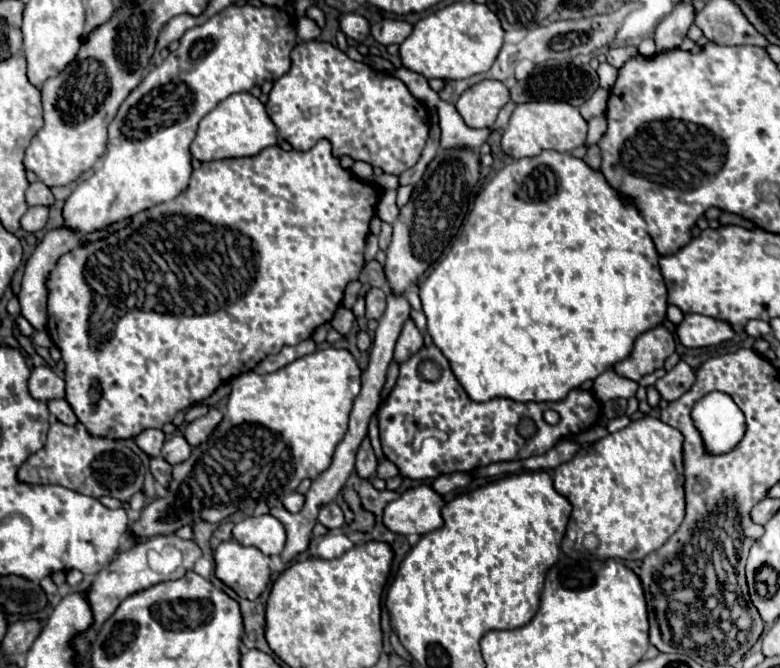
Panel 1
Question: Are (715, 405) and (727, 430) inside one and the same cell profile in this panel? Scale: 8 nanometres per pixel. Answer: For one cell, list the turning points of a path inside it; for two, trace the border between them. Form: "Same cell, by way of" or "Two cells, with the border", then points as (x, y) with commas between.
Same cell, by way of (722, 418)

